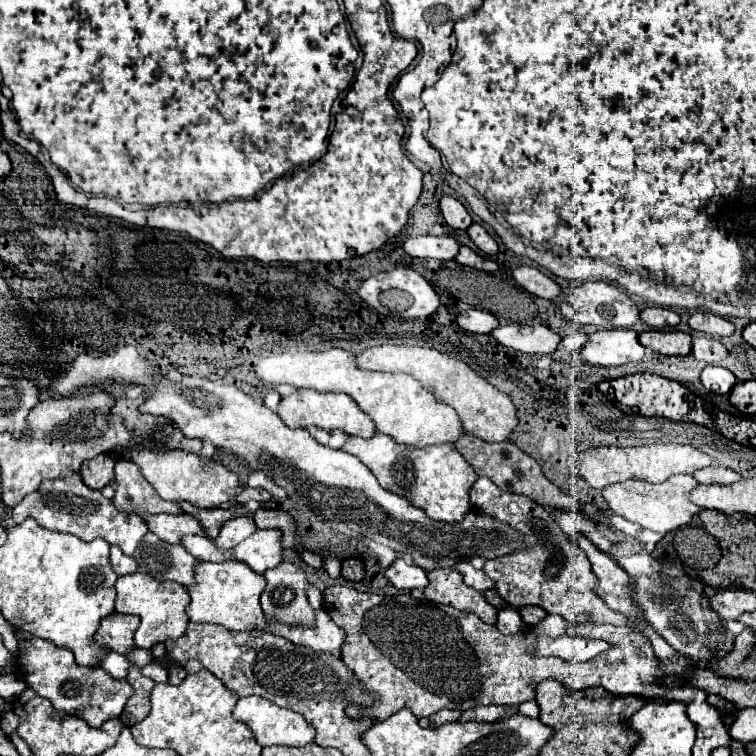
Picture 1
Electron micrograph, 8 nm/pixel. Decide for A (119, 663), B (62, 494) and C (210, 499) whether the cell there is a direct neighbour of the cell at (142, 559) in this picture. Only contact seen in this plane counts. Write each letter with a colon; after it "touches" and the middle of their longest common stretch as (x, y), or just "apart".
A: apart
B: touches (139, 542)
C: apart

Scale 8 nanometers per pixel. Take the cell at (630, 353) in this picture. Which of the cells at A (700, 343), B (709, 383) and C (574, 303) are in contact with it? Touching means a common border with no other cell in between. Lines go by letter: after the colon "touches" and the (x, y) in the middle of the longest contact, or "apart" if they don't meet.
A: apart
B: apart
C: touches (611, 328)

